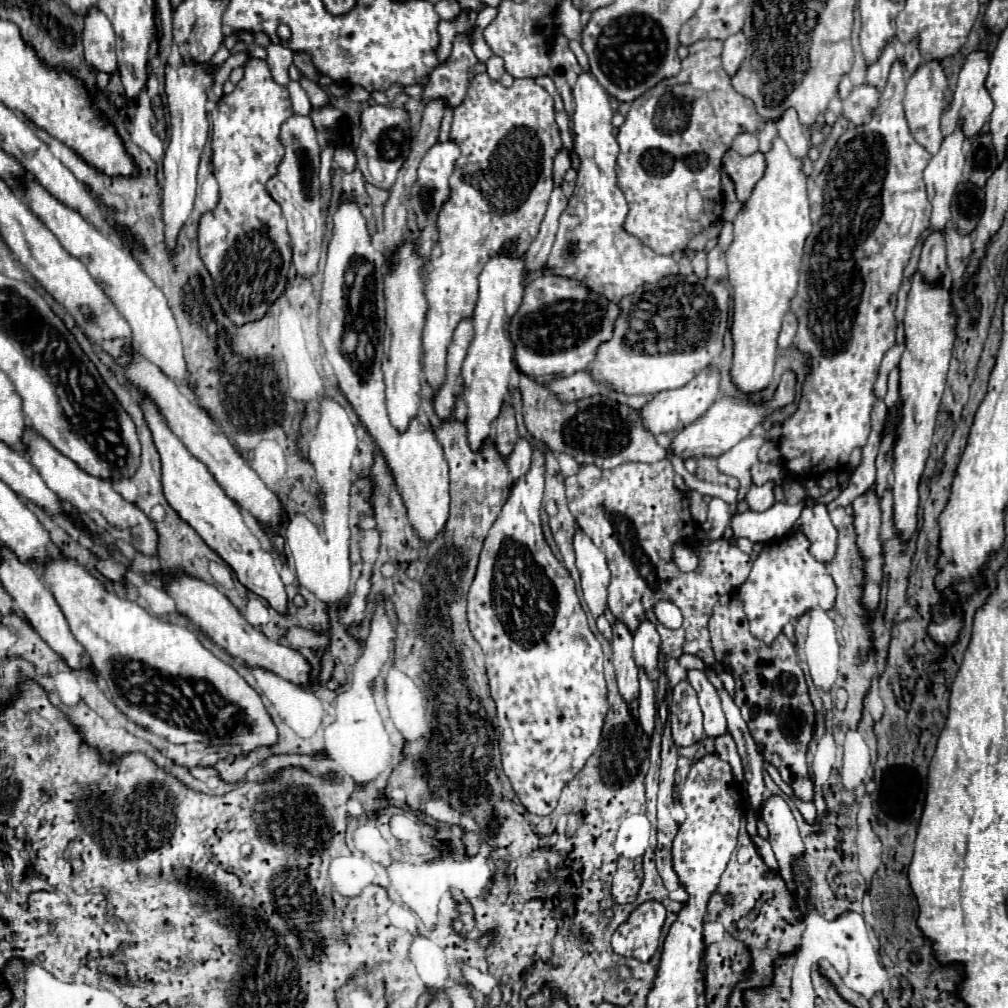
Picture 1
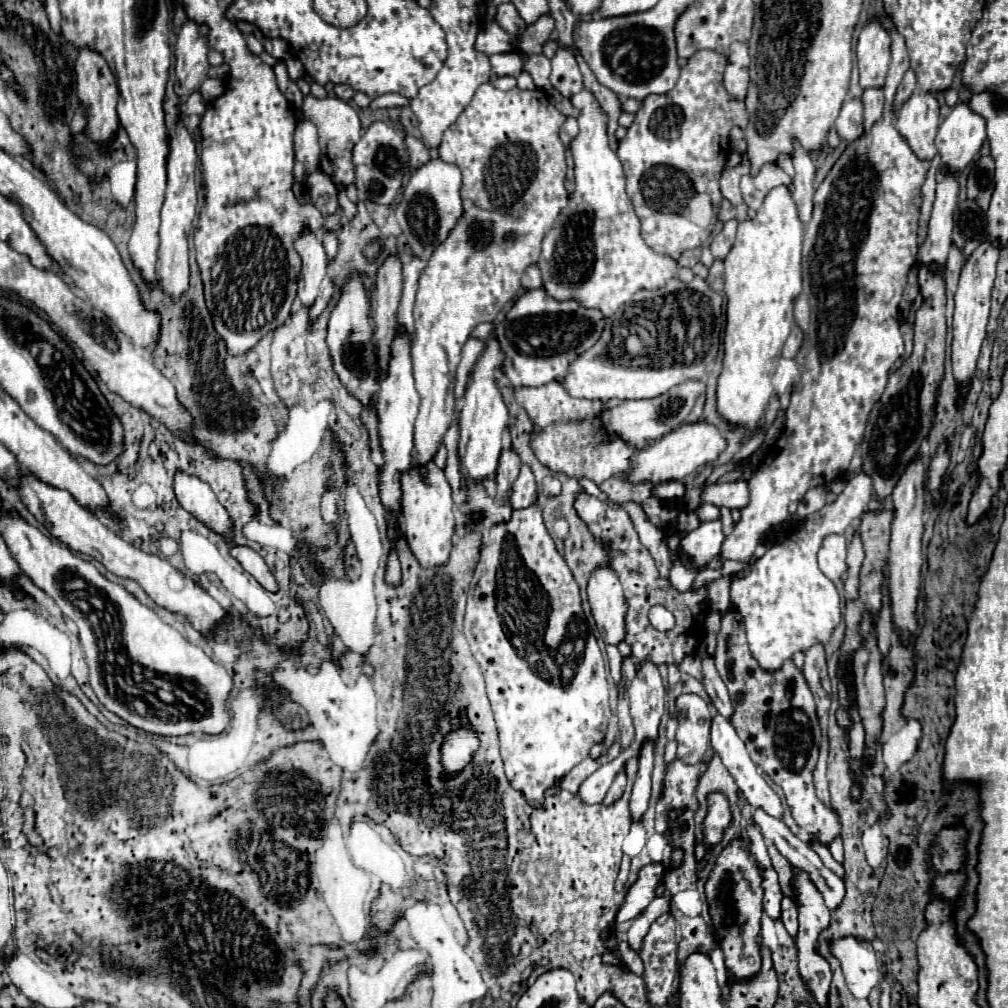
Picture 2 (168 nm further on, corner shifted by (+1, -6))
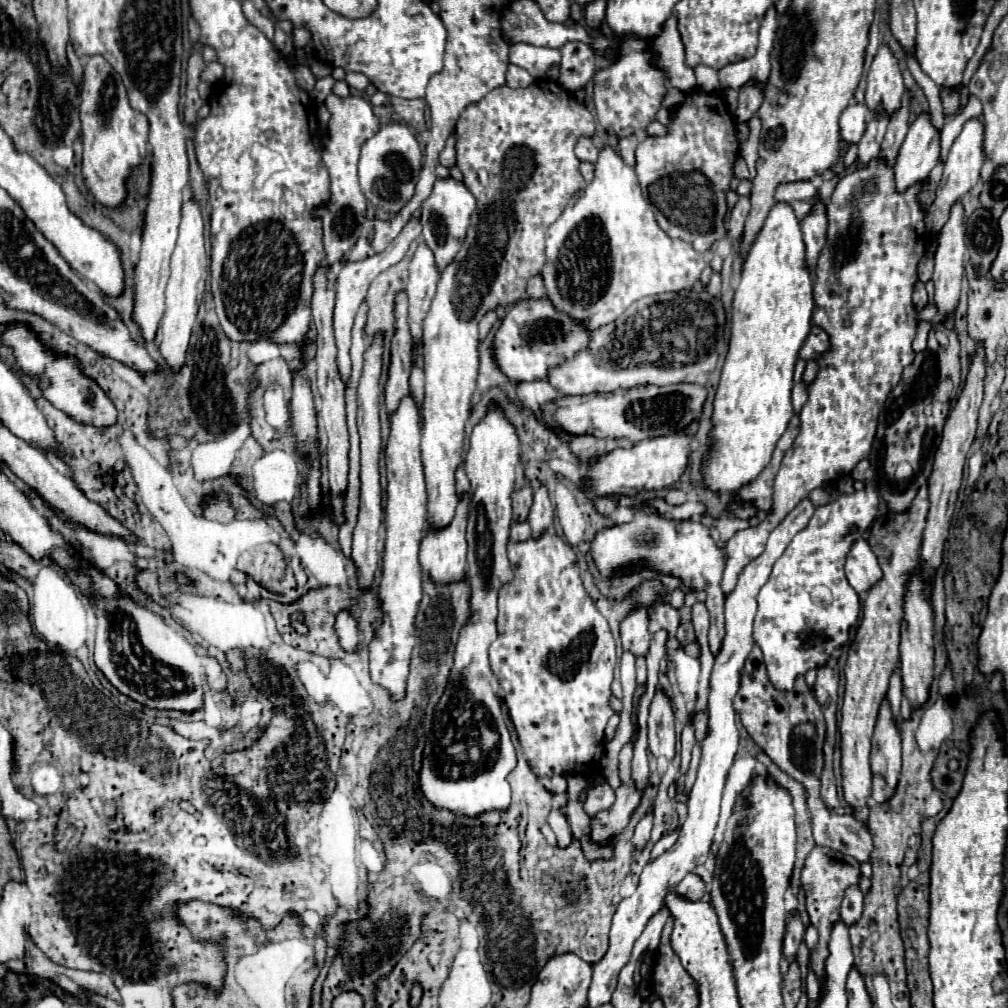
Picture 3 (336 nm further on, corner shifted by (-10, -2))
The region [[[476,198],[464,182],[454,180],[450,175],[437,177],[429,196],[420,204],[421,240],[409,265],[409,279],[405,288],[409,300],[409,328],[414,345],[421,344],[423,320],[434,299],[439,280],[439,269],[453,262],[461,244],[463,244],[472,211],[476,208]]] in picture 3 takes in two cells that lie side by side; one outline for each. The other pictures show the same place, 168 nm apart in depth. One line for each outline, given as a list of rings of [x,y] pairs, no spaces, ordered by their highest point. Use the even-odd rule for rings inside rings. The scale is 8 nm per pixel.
[[[450,175],[437,177],[433,181],[433,187],[429,196],[420,204],[421,240],[426,243],[428,249],[433,253],[435,264],[438,269],[444,269],[453,262],[461,244],[463,244],[472,211],[476,208],[476,198],[468,190],[464,182],[454,180]]]
[[[423,240],[419,241],[409,265],[409,279],[405,288],[409,300],[409,328],[414,345],[421,344],[423,320],[434,299],[439,269],[433,253]]]

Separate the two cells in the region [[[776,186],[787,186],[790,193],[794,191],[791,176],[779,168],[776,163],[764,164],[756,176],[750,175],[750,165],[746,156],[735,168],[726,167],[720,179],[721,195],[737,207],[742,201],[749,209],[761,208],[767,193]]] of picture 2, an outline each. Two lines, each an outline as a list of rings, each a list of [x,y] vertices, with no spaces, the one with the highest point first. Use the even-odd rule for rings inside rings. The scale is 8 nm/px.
[[[746,156],[739,166],[736,166],[735,168],[726,167],[722,172],[720,179],[721,195],[729,200],[735,207],[743,201],[740,189],[740,179],[741,176],[746,175],[750,175],[750,165]]]
[[[776,163],[764,164],[756,176],[746,175],[741,176],[740,179],[743,201],[746,202],[749,209],[755,211],[761,208],[767,193],[776,186],[787,186],[790,193],[794,191],[791,176],[785,174]]]

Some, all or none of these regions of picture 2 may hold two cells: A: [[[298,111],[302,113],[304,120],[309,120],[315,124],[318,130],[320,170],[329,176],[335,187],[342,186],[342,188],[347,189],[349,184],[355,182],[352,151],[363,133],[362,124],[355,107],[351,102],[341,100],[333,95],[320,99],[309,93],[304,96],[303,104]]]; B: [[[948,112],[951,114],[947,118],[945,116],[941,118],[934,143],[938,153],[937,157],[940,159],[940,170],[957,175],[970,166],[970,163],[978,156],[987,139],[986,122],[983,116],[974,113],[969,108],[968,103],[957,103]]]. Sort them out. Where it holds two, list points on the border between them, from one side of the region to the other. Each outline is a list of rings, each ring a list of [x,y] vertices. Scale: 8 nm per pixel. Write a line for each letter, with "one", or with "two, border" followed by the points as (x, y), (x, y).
A: one
B: one

